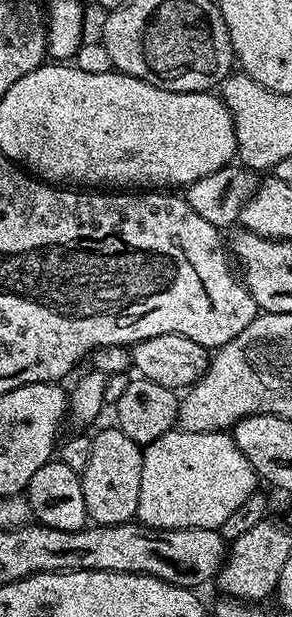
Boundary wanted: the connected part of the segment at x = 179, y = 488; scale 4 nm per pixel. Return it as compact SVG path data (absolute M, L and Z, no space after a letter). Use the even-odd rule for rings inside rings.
M173 427L166 435L162 435L158 439L154 439L149 445L143 446L142 452L144 455L142 459L142 487L138 495L135 520L151 529L193 529L194 527L219 529L220 525L226 523L226 519L240 504L246 503L246 499L251 493L257 492L258 474L254 471L254 467L250 467L250 459L246 459L246 455L242 455L242 451L236 446L236 441L227 432L195 433L194 431Z

